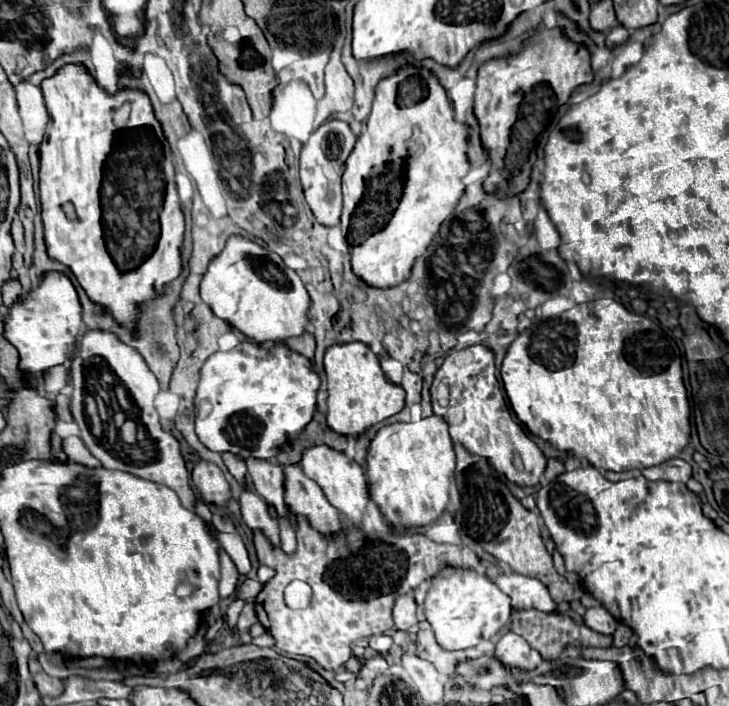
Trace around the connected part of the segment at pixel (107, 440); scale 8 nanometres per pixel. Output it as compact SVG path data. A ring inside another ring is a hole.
M85 331L79 341L79 351L71 359L71 379L71 413L91 455L97 457L105 469L127 471L173 489L183 507L193 511L195 495L189 487L189 473L179 453L179 441L161 429L159 415L153 405L153 399L159 393L159 383L139 351L125 345L111 331ZM127 419L137 423L135 443L125 443L121 437L121 427Z

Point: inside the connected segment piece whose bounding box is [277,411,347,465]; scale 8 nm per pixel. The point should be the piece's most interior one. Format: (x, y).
(317, 431)

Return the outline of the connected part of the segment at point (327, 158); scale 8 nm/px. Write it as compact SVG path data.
M331 119L327 123L323 123L317 131L313 131L309 141L301 149L299 173L301 173L303 193L305 193L305 199L311 207L311 211L315 213L315 217L321 225L333 227L339 223L339 215L341 215L341 207L343 207L341 175L345 169L345 161L347 161L349 153L353 151L355 139L357 139L357 135L351 131L349 123Z

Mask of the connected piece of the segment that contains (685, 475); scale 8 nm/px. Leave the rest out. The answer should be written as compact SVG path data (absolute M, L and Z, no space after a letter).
M671 459L667 463L643 469L641 473L647 479L651 479L651 481L657 481L657 479L665 479L665 481L687 481L691 477L689 465L685 461L681 461L681 459Z

